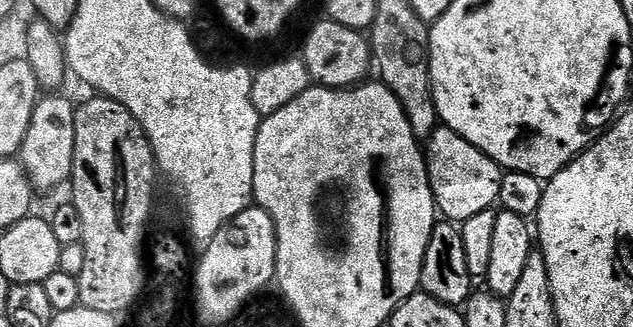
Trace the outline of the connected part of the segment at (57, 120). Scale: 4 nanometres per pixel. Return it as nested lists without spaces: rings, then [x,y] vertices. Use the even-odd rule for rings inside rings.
[[[45,95],[38,100],[35,115],[31,115],[31,127],[27,127],[27,139],[23,139],[23,147],[19,154],[21,166],[27,171],[29,182],[37,191],[57,189],[73,176],[77,111],[74,102],[57,96],[61,95]]]

